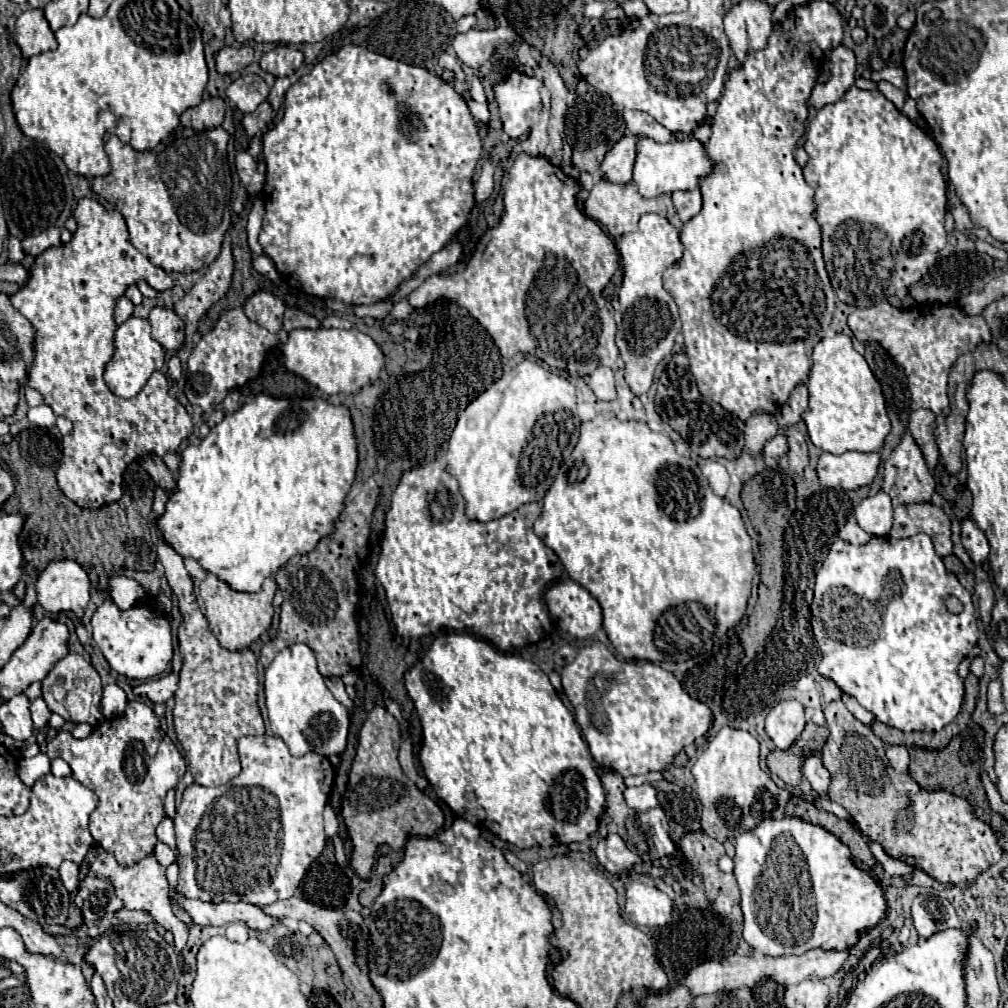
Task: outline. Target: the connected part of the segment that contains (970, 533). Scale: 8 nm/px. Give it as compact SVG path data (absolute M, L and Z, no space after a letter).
M970 518L962 522L962 544L964 544L968 556L972 558L972 562L984 564L988 560L988 552L990 552L988 540L986 540L984 532Z

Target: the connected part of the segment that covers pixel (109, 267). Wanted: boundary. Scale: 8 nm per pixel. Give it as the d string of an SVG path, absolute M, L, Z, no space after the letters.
M82 198L76 204L74 218L78 222L78 230L72 240L68 244L48 248L46 252L36 256L26 286L22 286L22 290L12 296L12 306L36 330L34 362L28 370L28 386L44 396L44 402L54 410L56 416L64 416L74 424L74 432L62 440L64 456L56 472L58 486L64 496L78 506L96 510L120 498L120 476L132 460L150 452L162 458L168 450L178 450L180 442L192 432L192 418L188 416L184 406L168 394L168 380L158 370L148 378L140 394L136 394L134 398L124 400L108 390L102 372L106 362L114 354L116 298L120 298L130 284L138 284L140 280L146 280L158 292L172 288L172 280L162 268L148 262L148 258L144 258L132 246L126 222L124 218L120 218L118 210L106 212L96 200Z

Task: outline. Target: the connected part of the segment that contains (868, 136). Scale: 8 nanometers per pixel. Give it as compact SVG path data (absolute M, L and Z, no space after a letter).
M852 86L838 102L828 104L824 108L820 108L816 112L816 116L810 120L808 124L808 132L806 132L806 144L804 144L806 152L808 152L808 162L802 168L804 170L804 178L806 182L816 190L814 194L814 218L822 228L822 252L824 252L824 262L826 262L826 270L832 282L832 288L836 292L836 296L840 298L840 302L844 304L854 304L858 308L870 308L880 304L882 300L886 300L888 296L892 296L896 290L904 290L908 286L912 286L914 282L922 280L930 266L936 262L938 252L946 246L946 230L944 230L944 214L946 214L946 180L942 174L942 164L944 158L942 153L932 138L932 136L920 129L916 124L912 124L904 114L898 112L898 108L888 102L880 90L860 90L856 86Z

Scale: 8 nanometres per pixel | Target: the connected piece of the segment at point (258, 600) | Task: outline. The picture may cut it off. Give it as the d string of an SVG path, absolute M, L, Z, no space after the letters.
M208 574L206 580L200 584L200 596L204 598L204 606L206 606L206 618L210 624L210 632L218 638L220 646L230 650L230 652L238 652L244 650L248 646L252 646L272 624L272 616L274 616L274 606L272 606L272 598L276 592L276 582L274 578L266 578L262 592L236 592L232 588L228 588L228 584L220 582L216 576Z

